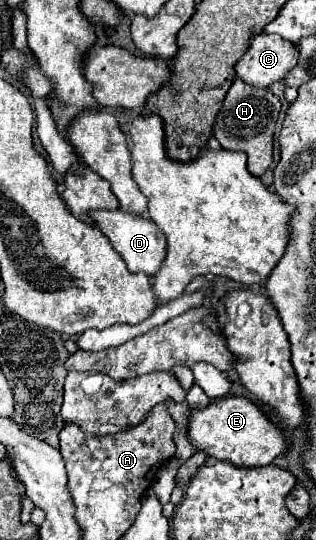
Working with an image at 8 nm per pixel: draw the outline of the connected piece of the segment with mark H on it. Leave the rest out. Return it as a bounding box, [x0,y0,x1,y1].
[213,79,281,177]

